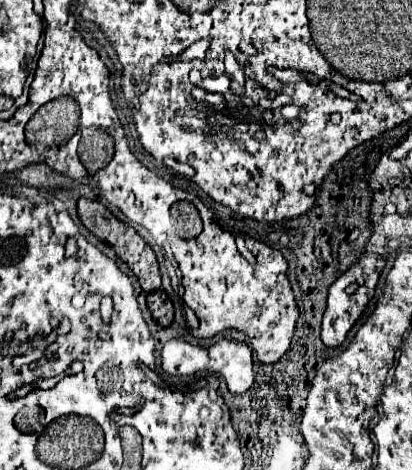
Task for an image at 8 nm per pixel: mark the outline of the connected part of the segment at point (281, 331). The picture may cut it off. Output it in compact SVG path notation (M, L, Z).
M227 233L227 237L219 235L219 239L201 239L199 247L205 257L199 261L203 263L191 263L191 269L181 269L181 283L185 287L183 301L199 319L199 327L191 329L191 335L211 339L225 329L237 329L251 339L249 345L261 363L277 363L291 345L299 309L287 279L287 261L283 255L261 241L247 243L257 259L255 265L241 257L235 239Z

